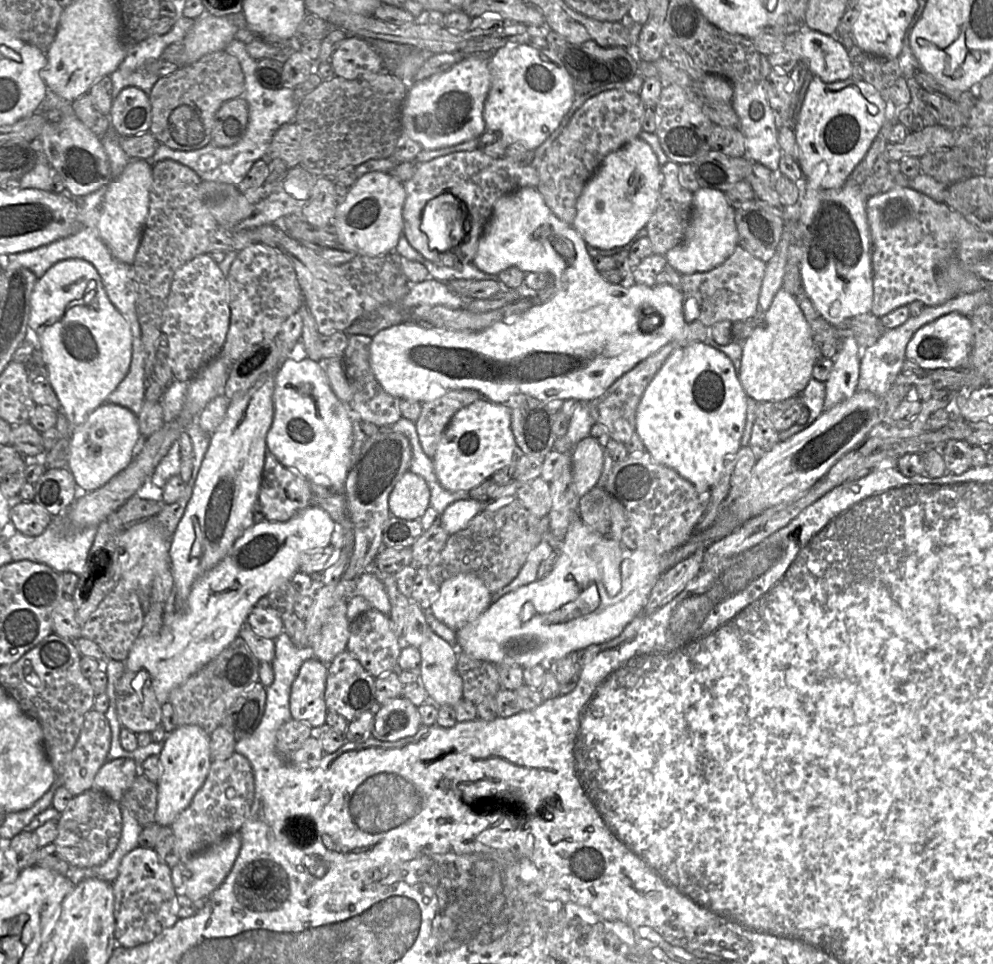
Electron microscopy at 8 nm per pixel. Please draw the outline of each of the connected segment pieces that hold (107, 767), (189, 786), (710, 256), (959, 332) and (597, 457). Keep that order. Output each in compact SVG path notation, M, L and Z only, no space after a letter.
M133 759L108 760L95 776L92 789L106 793L120 803L137 775L138 766Z
M197 725L179 726L168 733L159 754L161 774L157 783L158 797L155 823L170 827L192 802L203 786L211 764L210 735Z
M699 187L693 192L690 221L683 240L664 254L666 263L681 275L709 271L725 261L738 245L735 210L724 192Z
M950 312L919 328L908 342L905 356L924 370L965 368L971 353L973 336L969 317Z
M591 436L580 440L571 452L574 489L578 497L597 485L603 466L603 448Z

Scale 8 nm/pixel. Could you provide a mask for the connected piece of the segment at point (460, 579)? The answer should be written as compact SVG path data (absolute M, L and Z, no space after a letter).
M458 574L439 586L430 612L453 630L477 619L490 605L491 592L477 576Z

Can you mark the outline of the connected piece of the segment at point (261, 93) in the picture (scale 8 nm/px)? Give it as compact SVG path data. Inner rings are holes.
M234 39L227 45L225 51L239 60L245 77L243 97L249 103L249 123L244 138L231 147L220 148L210 142L207 146L193 151L175 150L160 143L149 161L155 164L171 159L194 170L202 180L238 186L256 161L267 159L275 132L283 124L294 121L299 105L293 97L294 88L272 90L260 84L256 77L257 60L249 55L244 42Z

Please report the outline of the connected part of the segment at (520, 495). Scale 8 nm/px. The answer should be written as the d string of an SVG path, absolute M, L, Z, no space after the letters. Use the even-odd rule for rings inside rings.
M540 476L519 484L516 499L538 518L547 517L552 504L550 485Z

